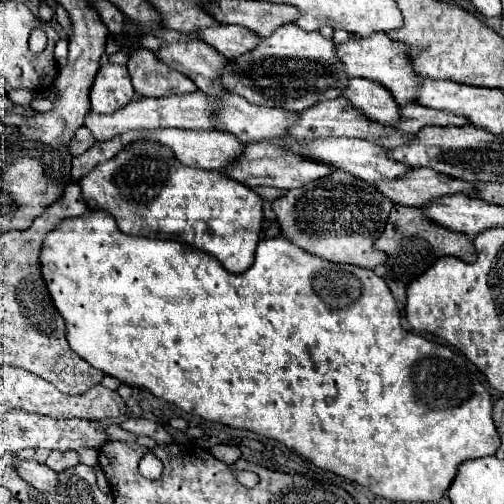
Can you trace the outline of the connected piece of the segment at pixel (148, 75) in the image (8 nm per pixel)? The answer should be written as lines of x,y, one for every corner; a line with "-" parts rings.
137,49
127,63
135,93
141,97
169,97
195,93
197,85
183,73
169,69
149,49

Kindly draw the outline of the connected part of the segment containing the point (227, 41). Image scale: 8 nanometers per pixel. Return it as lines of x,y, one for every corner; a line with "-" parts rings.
215,25
215,27
201,29
199,35
205,43
209,43
227,59
235,59
241,53
249,53
261,41
257,33
239,25

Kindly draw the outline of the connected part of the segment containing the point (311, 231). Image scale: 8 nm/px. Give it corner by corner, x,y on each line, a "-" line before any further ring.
335,171
335,177
327,175
305,187
291,189
273,201
273,211
277,213
283,237
321,259
367,269
375,269
387,261
387,253
373,249
373,243
383,233
391,209
393,201
379,193
373,183
343,171

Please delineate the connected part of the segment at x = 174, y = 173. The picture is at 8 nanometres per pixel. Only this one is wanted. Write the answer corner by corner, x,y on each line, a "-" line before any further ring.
153,141
131,143
109,161
95,165
85,177
81,177
79,185
87,207
91,209
93,205
93,209
103,209
111,213
117,221
117,227
127,235
145,233
143,217
155,215
159,219
159,229
155,233
159,233
161,237
181,239
201,251
207,251
233,273
243,273
253,265
255,247
259,241
263,221
263,199
253,189
239,181
231,181
231,177
225,177
221,171
205,171
183,165
179,159
173,157
173,151
167,145

